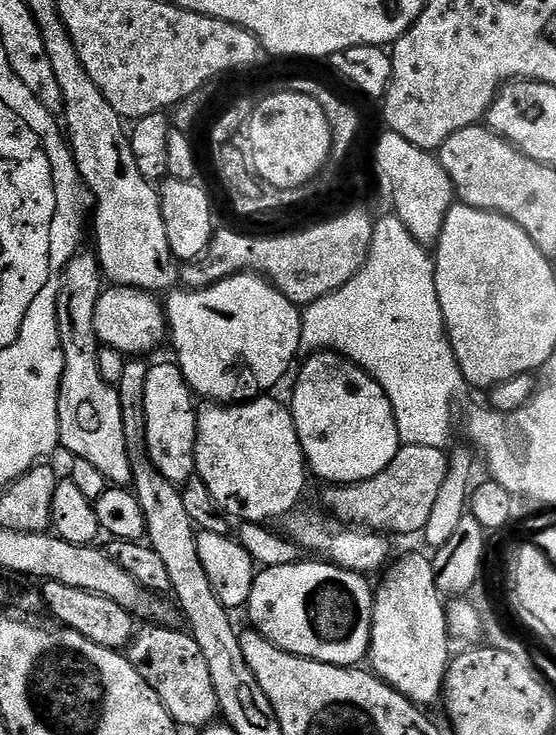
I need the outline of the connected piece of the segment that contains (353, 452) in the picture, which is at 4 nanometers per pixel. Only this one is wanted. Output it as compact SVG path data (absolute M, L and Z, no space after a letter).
M321 350L311 353L304 365L299 365L295 373L296 385L292 388L290 407L298 438L302 442L304 458L308 461L308 470L313 477L329 480L332 486L347 486L382 474L394 462L402 446L394 410L386 390L374 377L362 370L354 361L347 360L335 350Z

